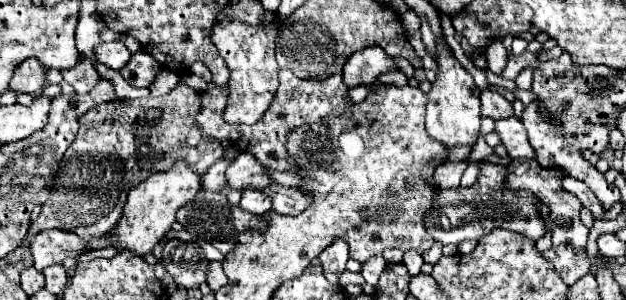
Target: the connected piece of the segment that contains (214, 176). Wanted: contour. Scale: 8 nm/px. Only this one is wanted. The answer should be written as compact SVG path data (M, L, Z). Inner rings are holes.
M216 161L204 175L202 175L202 189L204 191L212 191L212 193L222 193L228 197L228 203L230 205L238 205L238 197L240 197L240 191L234 191L226 185L226 179L224 179L224 169L230 161Z

